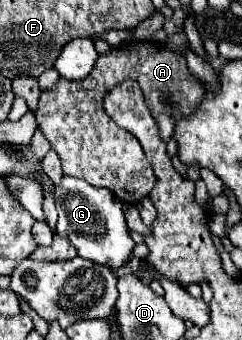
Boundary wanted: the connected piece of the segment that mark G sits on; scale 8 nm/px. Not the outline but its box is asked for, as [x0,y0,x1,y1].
[53,176,133,268]

